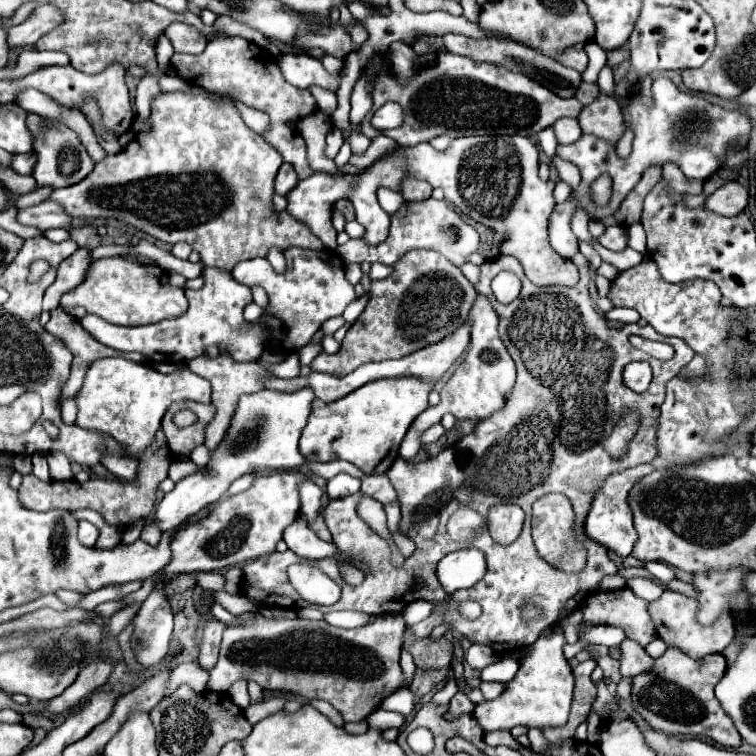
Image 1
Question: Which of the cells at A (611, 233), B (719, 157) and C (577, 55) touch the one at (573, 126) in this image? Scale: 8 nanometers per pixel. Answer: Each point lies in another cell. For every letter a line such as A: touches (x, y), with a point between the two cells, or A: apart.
A: apart
B: touches (572, 142)
C: apart

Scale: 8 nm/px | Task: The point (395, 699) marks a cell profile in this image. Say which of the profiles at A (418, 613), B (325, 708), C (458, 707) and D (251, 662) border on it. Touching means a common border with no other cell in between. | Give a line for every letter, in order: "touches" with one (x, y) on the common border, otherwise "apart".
A: apart
B: apart
C: apart
D: touches (391, 694)

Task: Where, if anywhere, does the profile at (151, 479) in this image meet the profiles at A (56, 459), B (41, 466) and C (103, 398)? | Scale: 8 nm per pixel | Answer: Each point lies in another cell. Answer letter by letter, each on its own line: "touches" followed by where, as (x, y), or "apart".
A: touches (62, 480)
B: touches (40, 478)
C: touches (151, 445)

